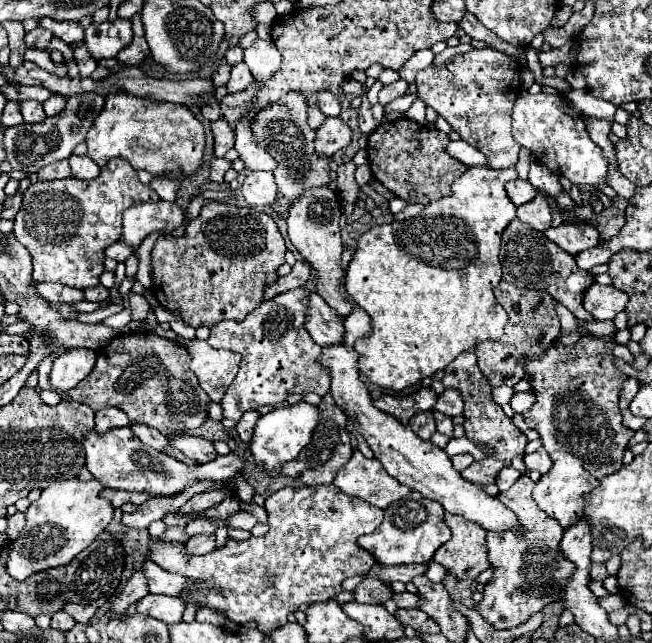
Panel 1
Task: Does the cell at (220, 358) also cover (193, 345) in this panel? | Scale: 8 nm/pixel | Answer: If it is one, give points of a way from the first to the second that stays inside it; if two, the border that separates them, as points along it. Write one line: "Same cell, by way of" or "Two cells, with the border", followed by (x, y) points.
Same cell, by way of (207, 357)

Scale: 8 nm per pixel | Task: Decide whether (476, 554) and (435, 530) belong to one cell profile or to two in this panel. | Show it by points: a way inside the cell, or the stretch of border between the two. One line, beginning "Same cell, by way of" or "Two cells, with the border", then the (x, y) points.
Two cells, with the border (432, 560), (434, 553), (437, 553), (437, 550), (446, 541), (449, 541), (451, 537), (450, 528), (444, 521), (445, 512)

